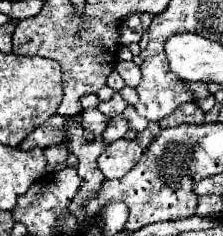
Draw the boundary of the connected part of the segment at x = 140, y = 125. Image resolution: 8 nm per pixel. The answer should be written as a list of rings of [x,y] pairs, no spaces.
[[[131,105],[125,109],[125,117],[129,119],[129,129],[143,131],[143,129],[149,125],[149,121],[147,121],[145,117],[141,117],[141,115],[135,111],[135,107],[131,107]]]

